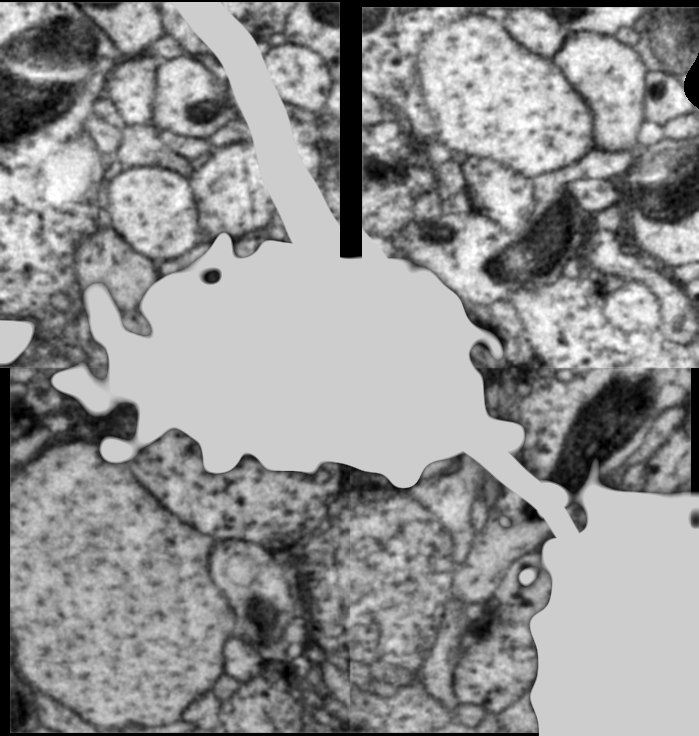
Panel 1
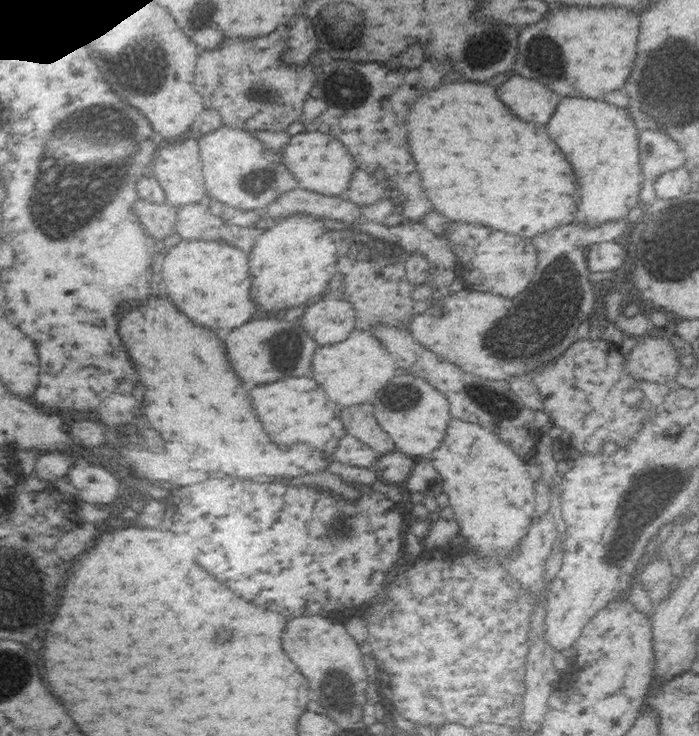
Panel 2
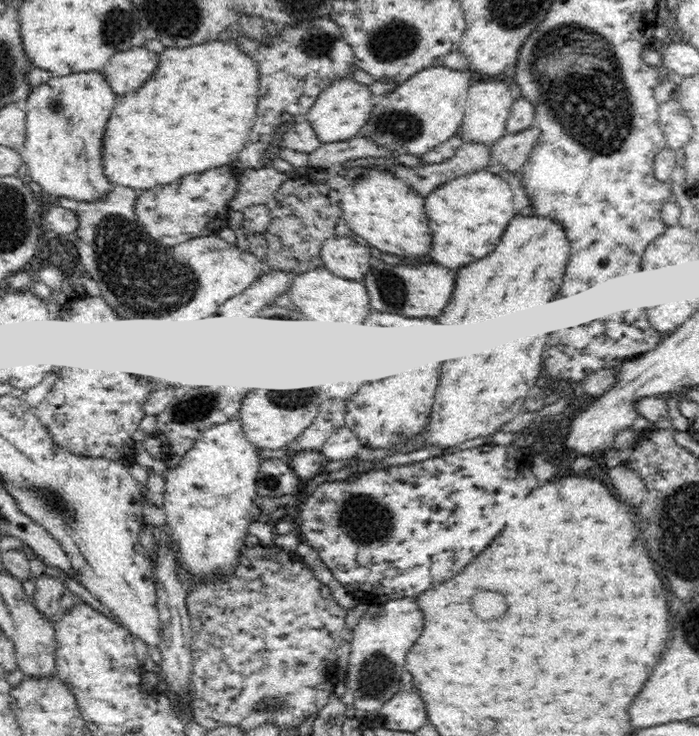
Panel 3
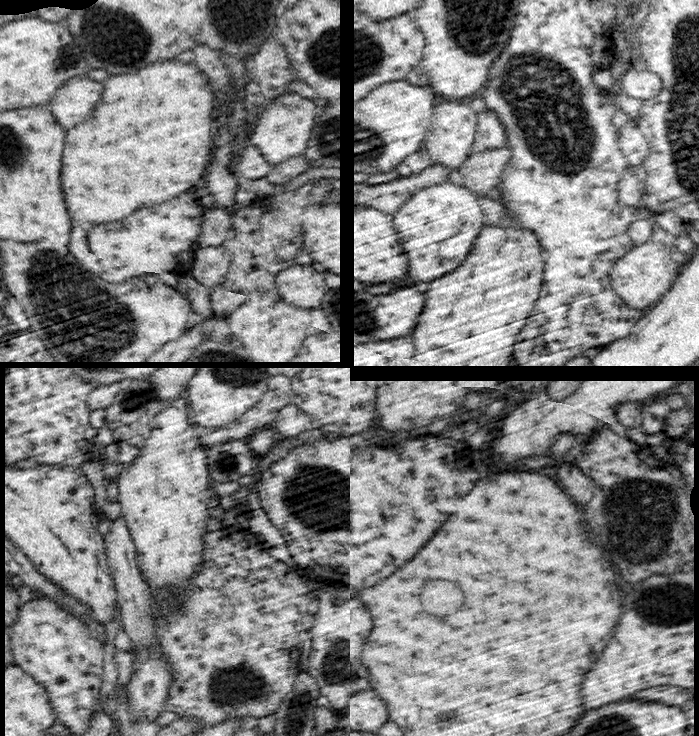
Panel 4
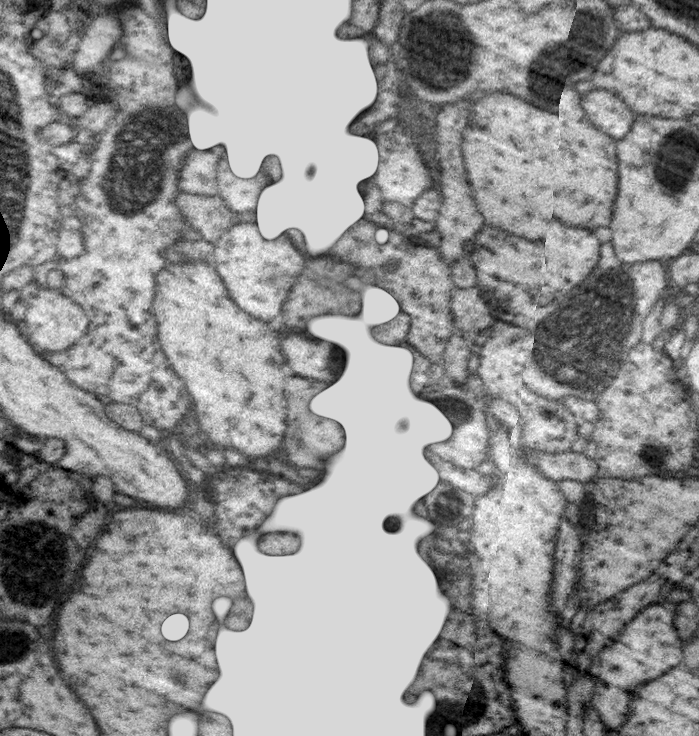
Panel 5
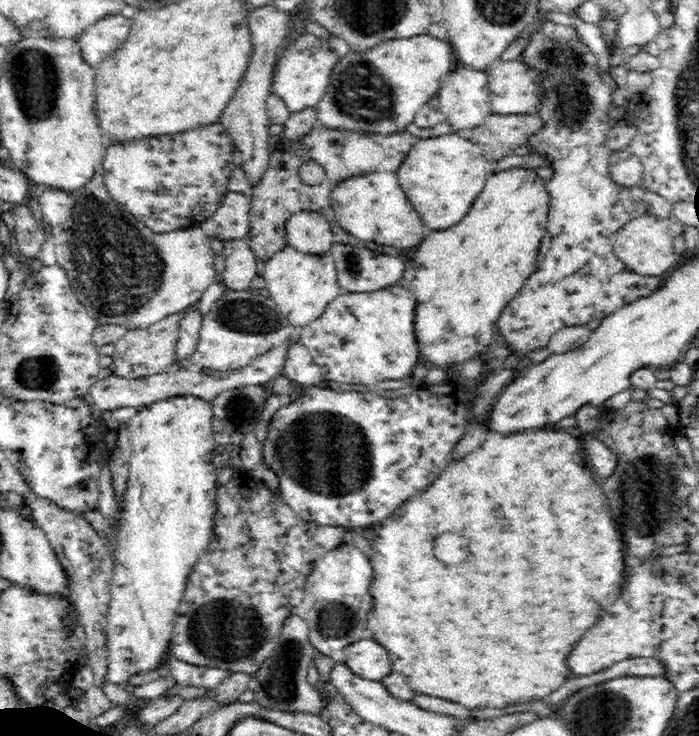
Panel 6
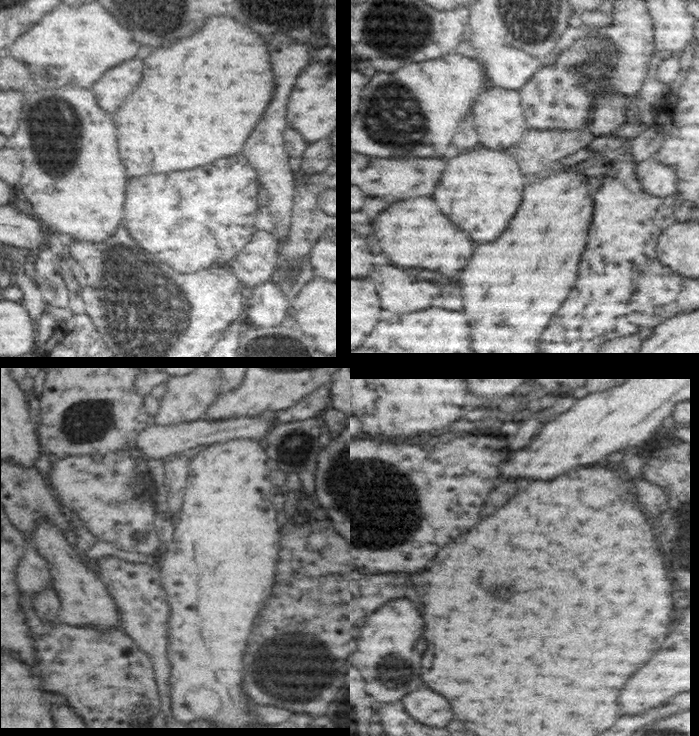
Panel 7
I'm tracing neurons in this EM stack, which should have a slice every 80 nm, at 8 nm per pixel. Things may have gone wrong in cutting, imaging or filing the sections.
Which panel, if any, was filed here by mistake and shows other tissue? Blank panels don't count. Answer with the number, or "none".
none

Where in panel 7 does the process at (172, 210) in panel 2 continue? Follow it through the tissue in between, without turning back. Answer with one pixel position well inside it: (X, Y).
(536, 150)

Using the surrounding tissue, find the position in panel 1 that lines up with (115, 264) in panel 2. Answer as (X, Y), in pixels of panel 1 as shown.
(62, 180)

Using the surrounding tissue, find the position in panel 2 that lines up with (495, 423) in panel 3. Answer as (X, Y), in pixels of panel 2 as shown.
(200, 459)

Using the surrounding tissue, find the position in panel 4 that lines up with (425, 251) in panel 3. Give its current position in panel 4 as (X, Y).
(396, 270)

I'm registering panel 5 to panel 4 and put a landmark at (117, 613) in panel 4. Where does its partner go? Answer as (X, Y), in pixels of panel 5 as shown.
(569, 624)

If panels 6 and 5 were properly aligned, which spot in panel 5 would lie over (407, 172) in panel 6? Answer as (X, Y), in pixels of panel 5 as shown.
(293, 259)

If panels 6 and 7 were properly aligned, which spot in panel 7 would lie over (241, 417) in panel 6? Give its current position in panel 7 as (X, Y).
(294, 454)

